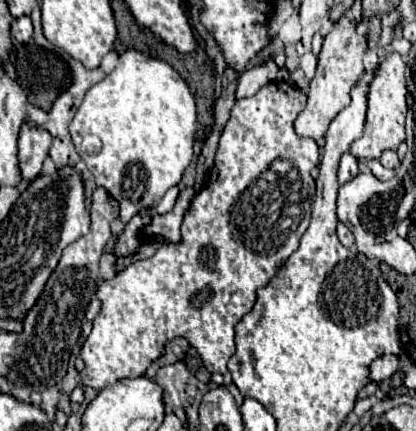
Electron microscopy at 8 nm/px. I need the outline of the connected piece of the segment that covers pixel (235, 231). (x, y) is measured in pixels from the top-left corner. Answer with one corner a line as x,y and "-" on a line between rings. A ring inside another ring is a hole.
268,83
256,95
236,101
236,105
232,107
230,121
226,123
226,127
220,135
220,145
218,145
218,151
216,151
216,179
212,179
190,203
188,211
184,215
184,221
182,221
182,241
180,243
166,241
150,259
134,261
124,271
116,273
114,279
104,281
98,287
96,297
102,301
102,307
100,307
100,313
96,315
96,319
92,321
92,333
88,335
88,339
86,339
86,343
80,351
80,357
86,365
80,371
80,381
82,381
84,387
92,387
96,393
100,393
102,389
116,383
118,379
142,377
146,373
146,369
166,353
166,345
174,337
186,337
188,343
198,351
198,355
202,357
202,363
206,365
206,369
210,373
216,371
216,373
222,373
224,377
228,377
226,363
234,355
234,325
252,309
252,305
256,301
256,289
264,287
274,277
278,267
296,251
296,245
300,243
300,237
308,229
308,223
310,223
310,205
312,205
310,199
314,195
314,179
312,179
310,171
318,165
318,145
316,145
314,139
300,137
294,131
294,121
296,121
298,113
304,109
304,105
306,105
306,91
298,89
290,83

